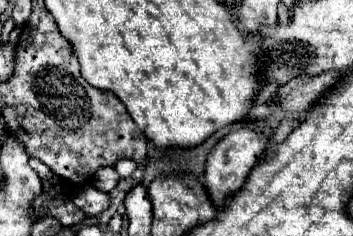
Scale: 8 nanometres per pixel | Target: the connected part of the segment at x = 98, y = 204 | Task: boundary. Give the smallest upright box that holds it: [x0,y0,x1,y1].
[74,186,110,216]

